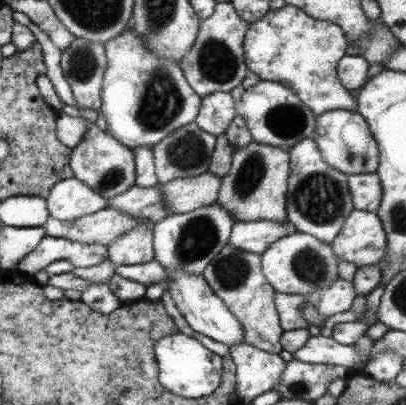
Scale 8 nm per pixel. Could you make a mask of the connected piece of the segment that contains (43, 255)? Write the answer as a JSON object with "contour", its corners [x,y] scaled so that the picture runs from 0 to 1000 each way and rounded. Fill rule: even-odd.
{"contour":[[[108,580],[84,617],[74,617],[59,637],[49,637],[39,667],[79,686],[89,669],[108,664],[135,642],[163,642],[182,659],[227,657],[246,652],[264,632],[264,612],[251,610],[246,600],[202,602]]]}

